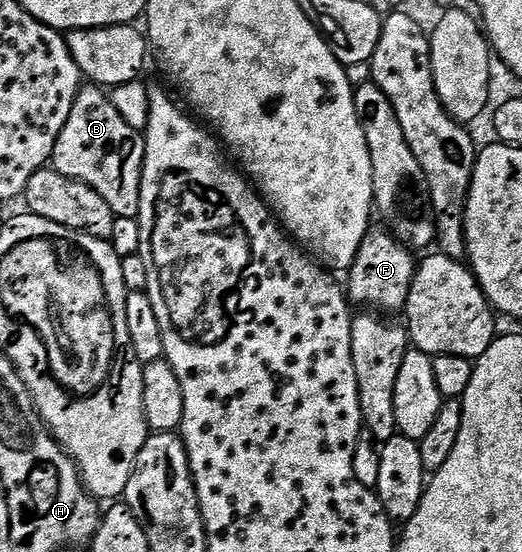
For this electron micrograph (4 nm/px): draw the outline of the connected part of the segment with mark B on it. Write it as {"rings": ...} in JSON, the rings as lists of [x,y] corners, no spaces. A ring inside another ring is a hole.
{"rings":[[[95,84],[81,85],[78,96],[74,100],[74,108],[70,108],[70,120],[66,120],[66,128],[62,128],[62,136],[58,136],[58,144],[54,144],[50,166],[51,169],[57,170],[62,176],[70,176],[74,180],[78,180],[82,184],[94,188],[94,192],[98,192],[98,196],[102,196],[102,200],[106,200],[106,204],[110,204],[112,213],[117,218],[128,217],[139,219],[140,185],[142,184],[142,168],[144,167],[144,135],[141,131],[130,128],[130,124],[126,124],[126,120],[122,120],[122,112],[118,112],[118,108],[114,108],[111,97],[101,87]]]}

